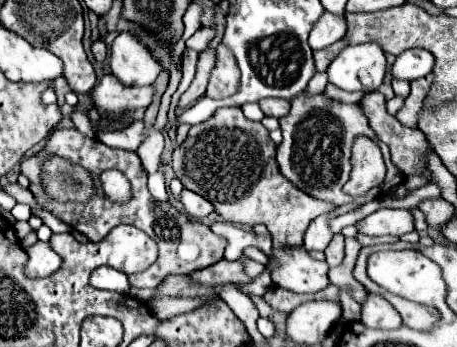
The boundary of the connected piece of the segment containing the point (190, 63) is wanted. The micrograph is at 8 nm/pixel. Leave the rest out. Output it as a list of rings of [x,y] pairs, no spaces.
[[[186,48],[181,56],[181,71],[182,78],[177,88],[177,91],[172,95],[171,104],[168,112],[168,122],[170,128],[173,130],[177,129],[175,107],[177,106],[179,97],[189,87],[190,82],[193,80],[196,72],[196,64],[198,61],[198,52]]]

